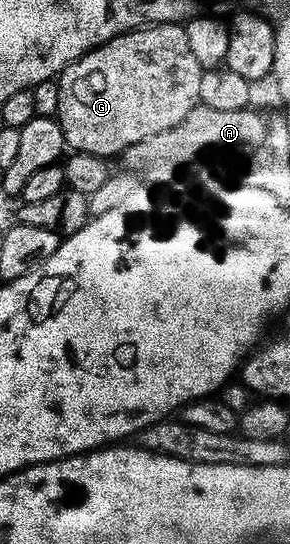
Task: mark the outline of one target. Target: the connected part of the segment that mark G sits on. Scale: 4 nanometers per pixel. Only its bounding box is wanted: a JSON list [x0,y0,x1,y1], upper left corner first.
[57,22,204,158]

